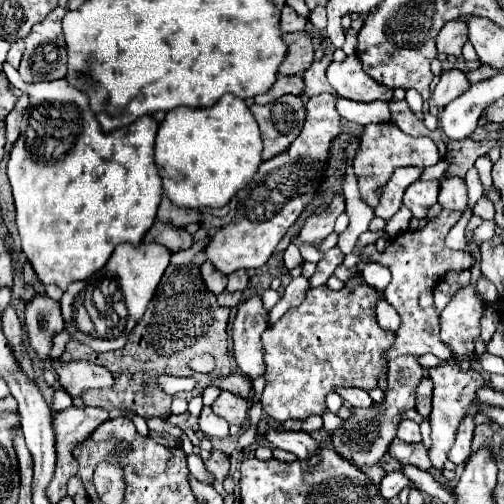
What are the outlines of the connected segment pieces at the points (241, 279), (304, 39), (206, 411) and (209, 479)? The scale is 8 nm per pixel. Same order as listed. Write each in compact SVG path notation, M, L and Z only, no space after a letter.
M236 270L234 274L228 276L228 286L226 292L236 292L236 290L244 290L248 284L248 272L246 270Z
M306 32L302 34L284 34L282 40L288 46L286 58L280 64L280 74L300 74L314 60L314 46Z
M204 406L204 408L202 408L202 414L200 414L200 430L202 430L208 438L212 438L212 436L224 438L224 436L228 436L228 422L226 422L224 418L218 418L218 416L212 412L210 406Z
M190 454L186 460L188 460L188 470L190 470L190 474L192 474L196 480L200 480L200 482L204 482L204 484L212 486L214 476L212 476L212 472L208 472L208 470L206 470L206 466L204 466L202 458L200 458L198 454Z

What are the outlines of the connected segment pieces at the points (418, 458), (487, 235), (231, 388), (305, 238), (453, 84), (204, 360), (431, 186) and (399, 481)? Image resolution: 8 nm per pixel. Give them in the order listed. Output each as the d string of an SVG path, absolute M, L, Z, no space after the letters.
M394 440L388 448L388 452L400 462L400 464L414 464L416 468L420 470L430 470L430 460L428 460L428 454L426 454L426 448L422 442L418 444L406 444L402 440Z
M483 221L483 223L474 230L474 238L481 243L490 240L495 235L494 224L490 221Z
M228 374L228 376L222 376L222 378L212 378L210 386L228 390L228 392L242 396L242 398L248 398L250 390L252 390L252 382L242 374Z
M334 194L332 202L328 204L328 208L326 208L324 212L312 214L312 216L304 222L302 230L300 230L298 236L294 238L294 244L298 244L298 242L312 244L312 246L320 244L320 242L334 230L336 218L344 212L344 204L346 204L346 202L344 202L344 196L342 196L342 194Z
M456 68L444 70L440 76L440 82L432 92L432 98L440 108L444 108L448 102L462 96L468 88L470 88L470 82L462 70L456 70Z
M204 354L204 356L196 358L196 360L194 360L190 366L192 366L194 370L198 370L198 372L210 374L210 372L214 370L214 360L212 360L212 356L210 356L210 354Z
M416 180L404 192L404 206L410 208L414 218L426 218L426 212L438 200L438 180Z
M398 470L388 472L388 474L382 478L382 496L390 500L390 498L398 496L398 492L400 492L404 486L412 486L412 488L414 488L414 484L412 484L404 474L400 474Z

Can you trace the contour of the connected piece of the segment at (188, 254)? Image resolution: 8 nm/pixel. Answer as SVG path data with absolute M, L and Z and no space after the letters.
M206 238L204 242L195 242L189 249L180 251L179 253L173 253L170 259L170 264L176 266L182 266L186 264L190 264L194 256L202 251L202 248L206 246L206 242L208 242L210 238Z

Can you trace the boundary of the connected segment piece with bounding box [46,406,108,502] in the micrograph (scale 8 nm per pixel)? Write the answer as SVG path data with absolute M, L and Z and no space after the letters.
M70 406L66 410L60 410L54 414L54 434L56 434L56 472L46 488L46 494L48 494L48 500L50 502L60 502L64 496L66 496L66 484L72 476L76 476L76 470L78 470L78 462L74 458L74 448L82 446L90 434L102 424L108 420L108 412L106 410L100 410L100 408L76 408L76 406Z

